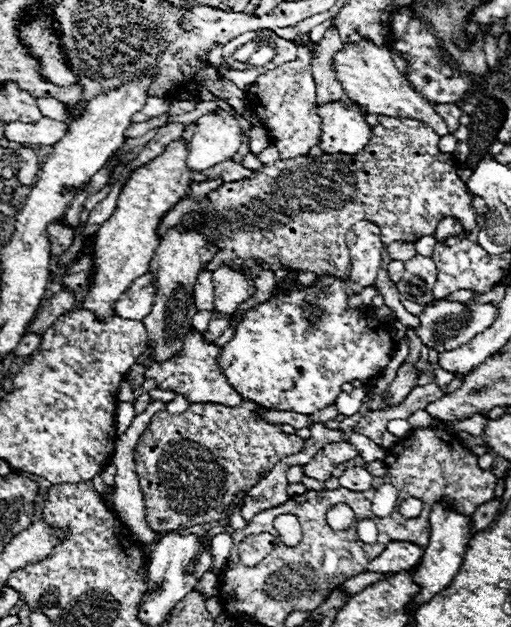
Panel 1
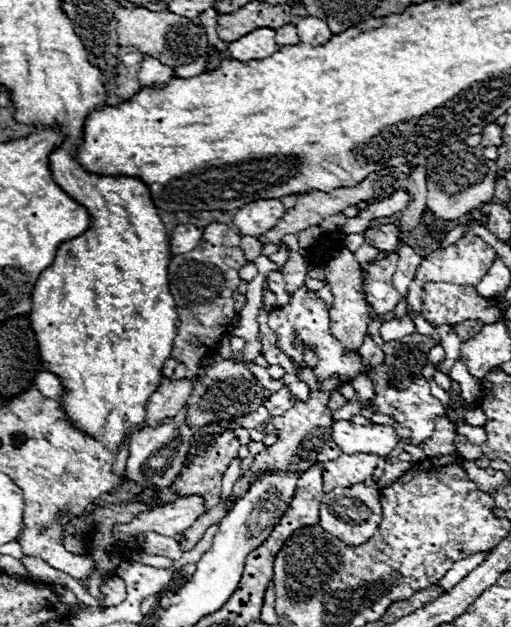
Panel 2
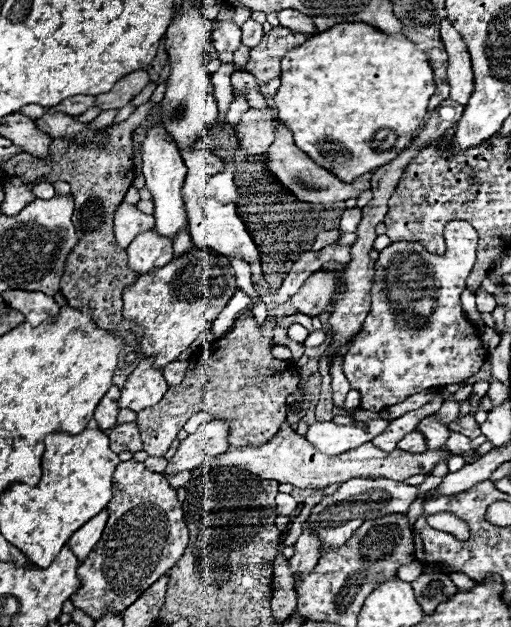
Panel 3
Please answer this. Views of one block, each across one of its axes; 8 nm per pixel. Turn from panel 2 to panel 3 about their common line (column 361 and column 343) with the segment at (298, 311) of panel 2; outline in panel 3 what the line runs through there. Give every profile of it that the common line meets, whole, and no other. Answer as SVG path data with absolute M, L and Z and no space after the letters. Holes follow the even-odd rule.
M464 224L464 232L458 230L458 244L450 244L448 252L442 256L430 254L420 242L392 242L380 252L378 260L374 262L370 290L372 308L342 362L342 370L350 386L362 394L362 410L382 412L384 408L394 406L416 392L432 388L440 390L480 372L488 358L488 350L482 346L478 330L460 308L460 294L476 258L476 242L476 230L470 224Z

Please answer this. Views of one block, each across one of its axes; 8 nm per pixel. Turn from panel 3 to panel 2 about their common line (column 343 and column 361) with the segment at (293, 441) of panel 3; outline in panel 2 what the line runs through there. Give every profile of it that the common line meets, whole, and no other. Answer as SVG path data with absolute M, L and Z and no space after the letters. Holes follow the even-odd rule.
M342 454L334 462L326 462L322 466L322 480L324 480L324 492L330 492L332 488L340 486L354 486L358 482L364 482L372 478L372 472L378 464L376 454Z

